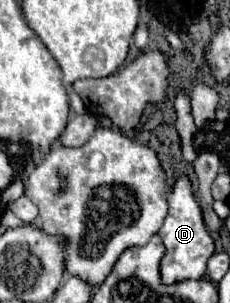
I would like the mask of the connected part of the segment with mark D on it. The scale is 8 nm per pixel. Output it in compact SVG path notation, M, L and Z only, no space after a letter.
M182 176L174 184L174 188L170 188L168 204L170 204L168 216L158 232L158 236L166 246L166 256L162 258L162 266L160 266L162 282L172 284L178 280L200 280L206 274L208 258L214 254L214 240L206 230L206 224L202 220L202 210L198 206L196 196L192 194L190 180L186 176Z

